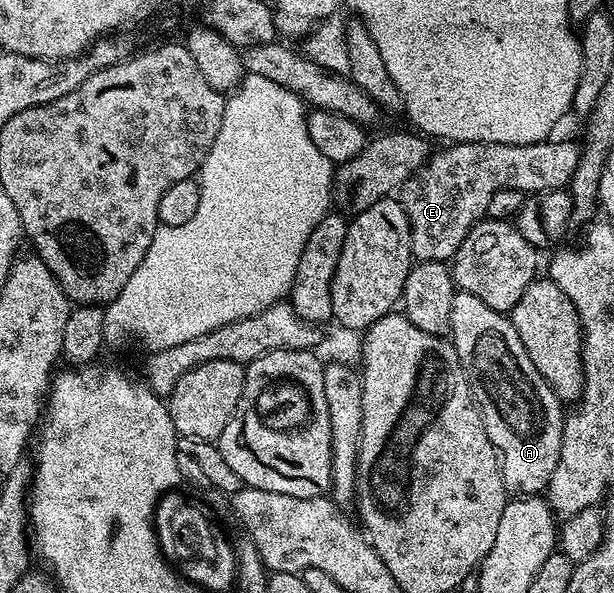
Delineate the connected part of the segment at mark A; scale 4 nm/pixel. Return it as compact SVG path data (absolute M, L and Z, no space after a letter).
M459 291L454 295L454 303L450 303L450 340L456 349L468 385L472 388L472 398L484 420L486 435L500 458L500 474L505 490L516 497L543 494L550 483L550 475L554 475L554 467L558 467L564 434L565 406L556 398L546 379L538 375L538 367L530 363L530 355L526 355L526 347L522 347L522 339L518 339L518 331L514 331L511 320L505 314L486 307L486 303L478 299L478 295Z

